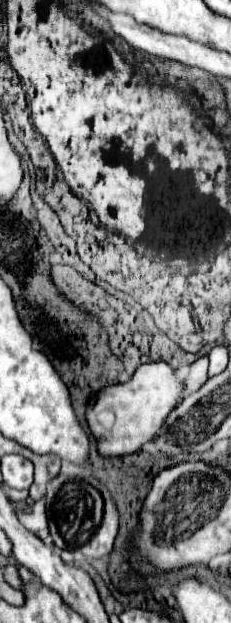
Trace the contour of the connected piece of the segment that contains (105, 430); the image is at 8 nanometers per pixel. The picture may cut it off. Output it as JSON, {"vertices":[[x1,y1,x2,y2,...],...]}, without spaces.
{"vertices":[[166,362,142,364,124,384,112,384,94,394,86,404,86,422,96,438,100,456,126,456,150,442,166,416,176,408,178,396,184,394,182,382]]}

